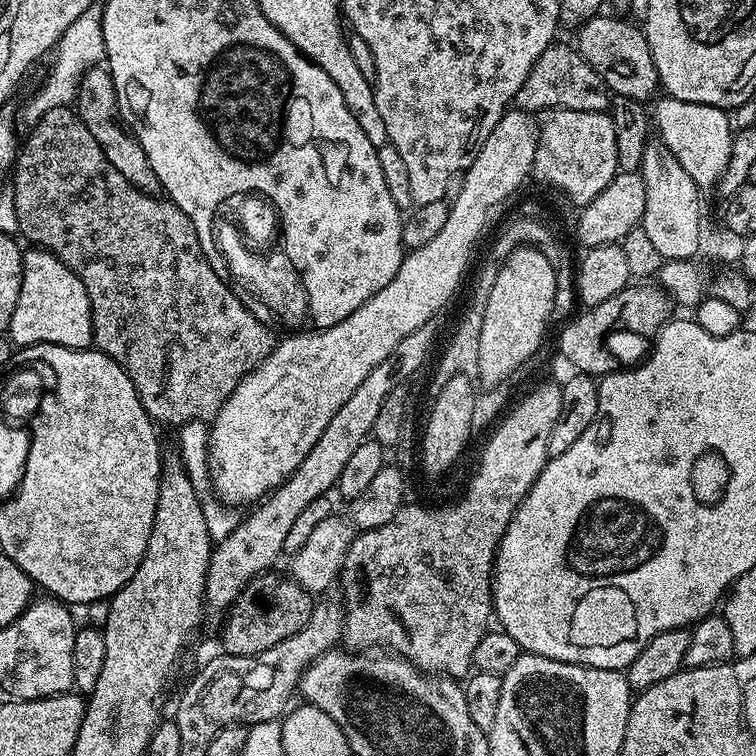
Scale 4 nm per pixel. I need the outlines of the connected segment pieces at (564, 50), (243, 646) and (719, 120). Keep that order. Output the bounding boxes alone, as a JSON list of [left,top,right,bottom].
[[514,42,610,114],[220,570,313,656],[652,95,734,190]]

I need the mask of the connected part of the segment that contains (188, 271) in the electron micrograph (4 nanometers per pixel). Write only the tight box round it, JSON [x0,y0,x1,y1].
[10,107,277,426]

